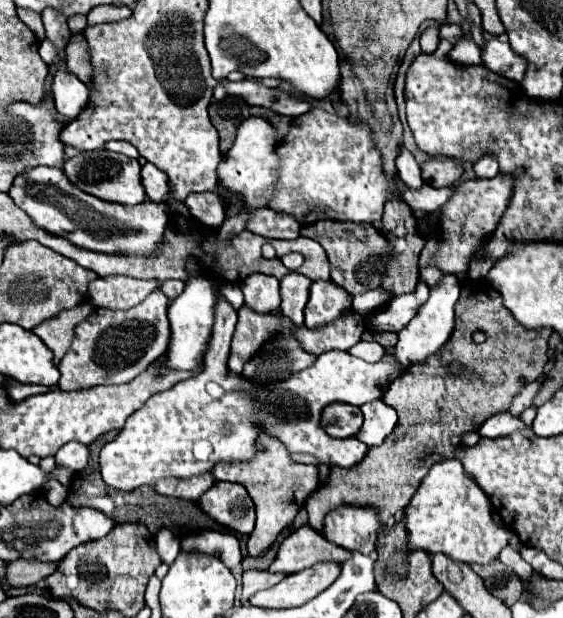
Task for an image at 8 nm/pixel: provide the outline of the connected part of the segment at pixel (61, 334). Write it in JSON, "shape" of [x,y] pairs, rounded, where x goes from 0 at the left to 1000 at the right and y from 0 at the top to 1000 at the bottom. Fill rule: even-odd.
{"shape":[[[144,490],[137,494],[137,500],[115,500],[115,506],[105,506],[101,513],[91,513],[87,519],[76,519],[73,526],[66,526],[66,532],[59,532],[59,539],[69,542],[73,552],[98,571],[98,587],[105,587],[119,571],[130,549],[130,529],[162,503],[162,490]]]}

